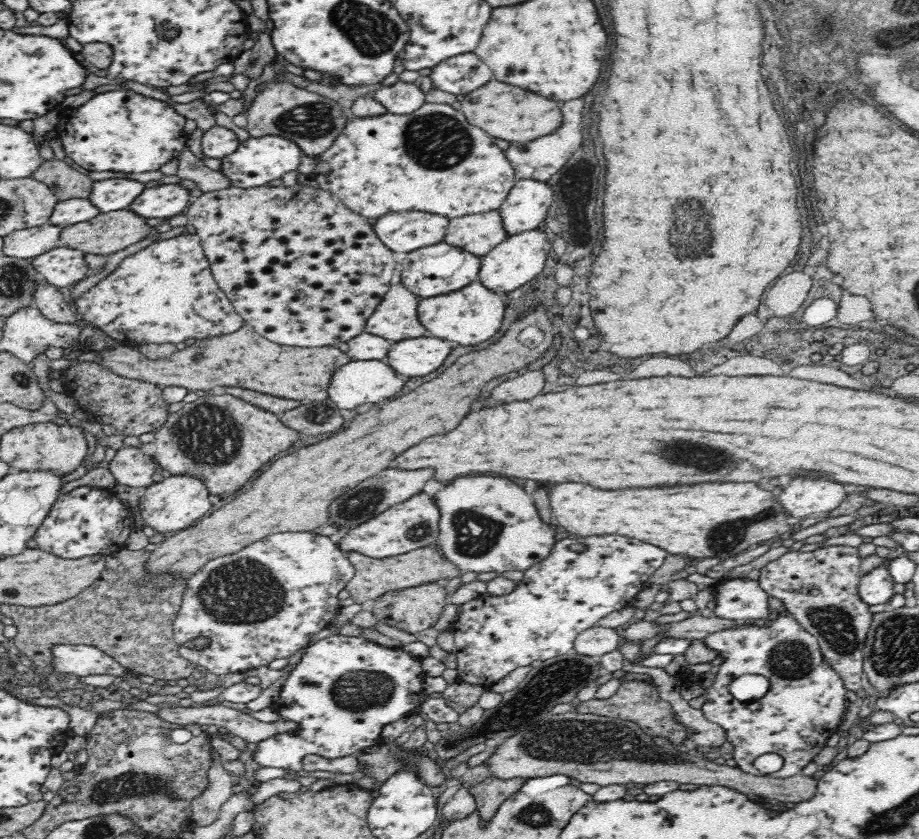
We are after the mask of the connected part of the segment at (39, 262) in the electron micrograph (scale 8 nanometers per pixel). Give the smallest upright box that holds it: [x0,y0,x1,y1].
[32,246,90,287]

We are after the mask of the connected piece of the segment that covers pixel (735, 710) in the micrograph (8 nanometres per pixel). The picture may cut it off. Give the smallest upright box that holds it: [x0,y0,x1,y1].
[701,616,848,779]

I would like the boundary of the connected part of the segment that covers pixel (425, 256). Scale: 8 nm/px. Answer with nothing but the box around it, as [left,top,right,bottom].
[400,241,481,298]

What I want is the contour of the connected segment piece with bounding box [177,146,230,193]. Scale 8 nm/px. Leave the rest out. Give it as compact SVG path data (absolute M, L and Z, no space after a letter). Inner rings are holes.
M186 146L181 153L177 175L180 179L192 180L196 189L203 193L230 187L230 181L219 170L212 170Z

